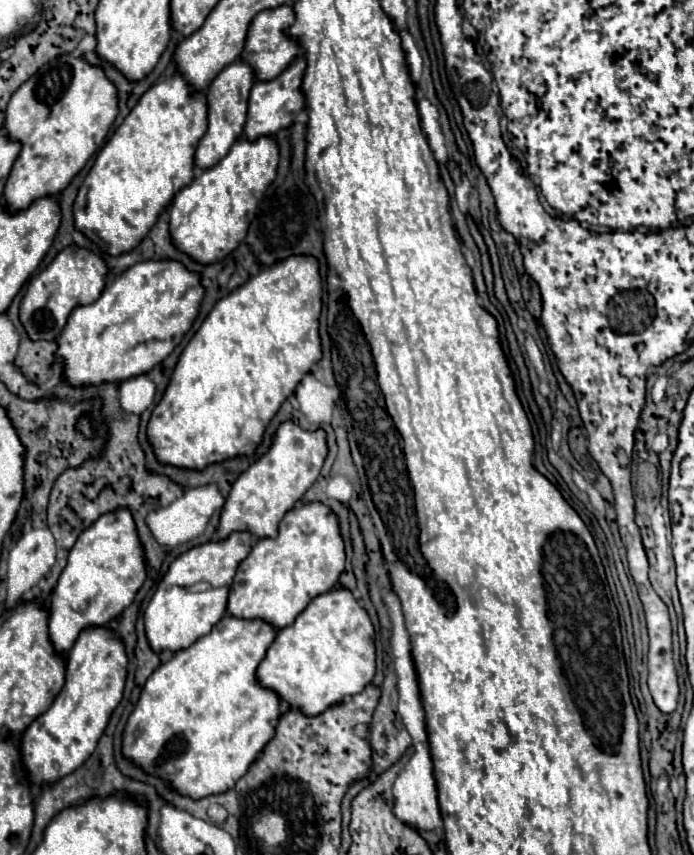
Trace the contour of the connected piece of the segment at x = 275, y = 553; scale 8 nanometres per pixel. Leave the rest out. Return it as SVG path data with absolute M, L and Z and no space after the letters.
M300 502L296 508L292 508L280 522L276 540L272 538L260 538L254 542L252 552L248 558L240 564L230 596L228 596L228 612L238 618L262 618L270 622L276 628L290 626L294 618L320 594L332 590L344 570L346 562L346 544L340 532L338 516L322 502Z

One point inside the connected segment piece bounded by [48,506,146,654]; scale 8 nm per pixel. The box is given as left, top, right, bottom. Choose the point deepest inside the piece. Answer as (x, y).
(106, 567)

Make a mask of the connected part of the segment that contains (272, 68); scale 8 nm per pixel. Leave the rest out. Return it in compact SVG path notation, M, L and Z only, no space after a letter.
M282 4L278 8L270 8L270 10L262 10L250 24L248 30L248 38L246 38L246 46L242 52L242 60L246 60L248 64L252 64L258 80L270 80L276 78L300 52L300 42L292 36L286 34L286 28L290 28L294 24L294 8L290 4Z

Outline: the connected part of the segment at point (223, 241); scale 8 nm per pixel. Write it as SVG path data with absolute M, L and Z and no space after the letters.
M260 136L254 142L238 138L216 166L204 170L202 176L194 178L174 196L170 210L174 244L202 264L216 262L230 254L246 238L258 202L276 178L278 160L280 148L272 136Z

